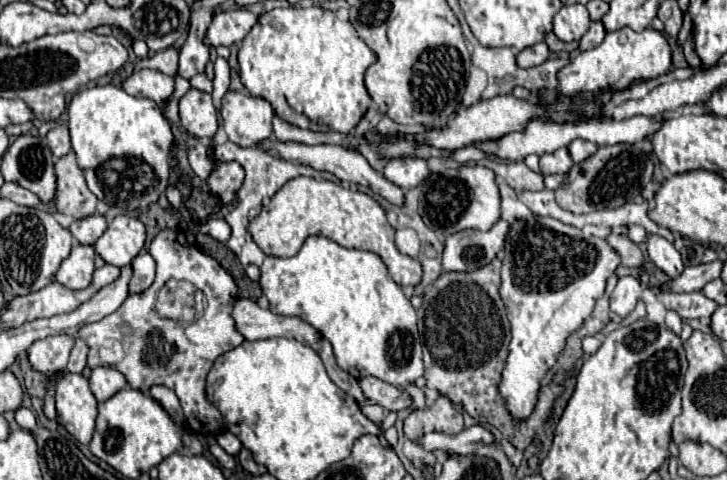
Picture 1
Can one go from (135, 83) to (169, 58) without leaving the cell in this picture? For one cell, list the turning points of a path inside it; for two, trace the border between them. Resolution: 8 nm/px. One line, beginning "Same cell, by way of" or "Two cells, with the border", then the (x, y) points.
Two cells, with the border (133, 69), (159, 70), (160, 72), (167, 74), (168, 76), (174, 77)

